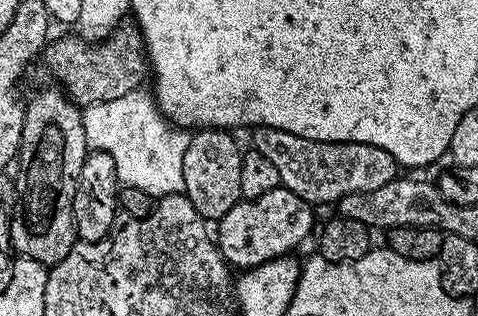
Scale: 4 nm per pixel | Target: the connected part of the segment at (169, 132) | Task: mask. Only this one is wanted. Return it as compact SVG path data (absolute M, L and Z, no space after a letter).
M141 89L134 93L126 93L126 97L117 97L115 101L106 101L98 105L83 108L84 128L86 141L92 151L105 151L114 157L116 178L125 187L137 187L153 197L166 195L185 195L189 200L192 195L188 190L187 175L184 172L184 160L187 158L188 149L192 147L195 139L199 138L199 130L178 128L164 118L156 106L156 100L147 90Z

